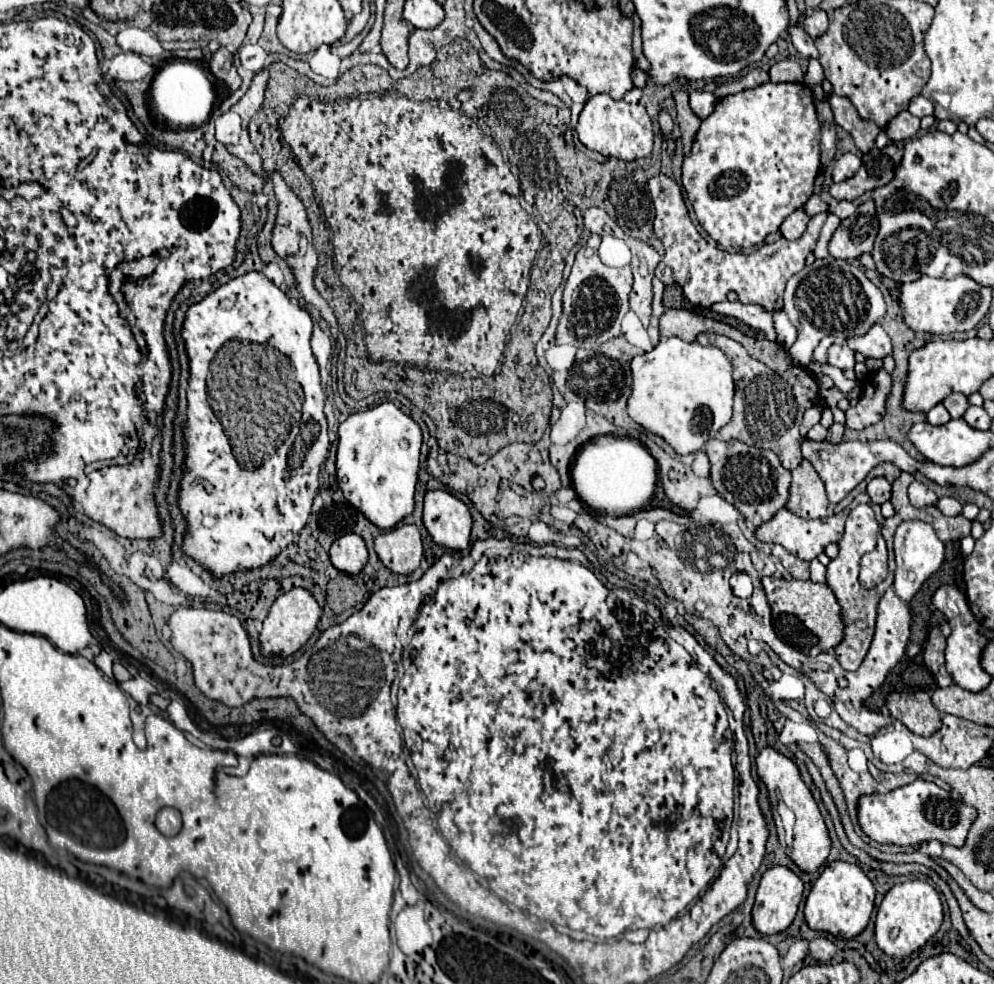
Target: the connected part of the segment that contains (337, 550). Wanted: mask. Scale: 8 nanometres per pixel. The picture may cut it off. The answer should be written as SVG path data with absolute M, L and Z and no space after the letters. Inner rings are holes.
M346 533L338 537L330 547L330 559L338 571L350 575L358 573L368 561L368 549L364 539L356 533Z

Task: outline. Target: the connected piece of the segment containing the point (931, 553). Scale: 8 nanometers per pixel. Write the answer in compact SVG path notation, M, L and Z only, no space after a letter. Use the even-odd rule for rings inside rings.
M904 521L894 533L894 555L896 555L896 581L894 589L902 601L912 601L922 583L942 567L944 543L936 537L934 529L924 521Z

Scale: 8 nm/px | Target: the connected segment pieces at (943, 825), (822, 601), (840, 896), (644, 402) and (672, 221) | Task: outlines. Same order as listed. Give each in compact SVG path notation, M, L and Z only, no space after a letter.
M916 779L914 783L898 787L886 795L882 793L864 795L860 797L860 805L858 805L860 827L870 839L878 843L894 843L904 847L928 843L932 839L942 841L944 845L962 847L976 817L978 811L974 811L974 807L956 801L948 791L924 779Z
M764 577L762 585L772 607L774 631L782 641L810 657L834 649L842 641L842 607L826 583Z
M832 861L814 881L810 895L806 897L804 915L810 929L824 931L834 937L840 935L844 939L852 939L858 933L862 933L864 927L868 925L874 909L874 897L876 897L876 889L872 881L864 875L864 871L856 863Z
M668 337L660 339L650 353L636 355L630 369L632 395L628 401L628 415L644 429L660 435L678 455L700 451L706 439L714 437L732 417L732 363L718 347L704 347L698 341L686 343L678 337Z
M666 175L652 177L648 181L648 191L656 209L654 233L662 241L666 251L666 255L656 267L656 277L666 285L670 285L672 277L672 281L676 281L684 289L684 295L694 305L700 307L712 307L714 303L726 301L728 291L736 291L742 303L758 303L766 311L780 311L784 283L806 265L806 255L814 251L820 229L826 221L826 213L818 213L810 219L804 235L794 241L780 239L776 243L762 245L758 251L748 255L728 253L716 249L704 237L700 237L700 233L696 231L696 227L688 217L688 209L682 199L680 187L672 179L668 179Z

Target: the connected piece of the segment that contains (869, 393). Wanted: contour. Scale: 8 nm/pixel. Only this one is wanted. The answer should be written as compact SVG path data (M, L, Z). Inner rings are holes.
M884 369L874 373L864 383L860 401L856 405L848 407L848 411L846 411L848 427L862 431L866 427L878 423L878 419L882 419L882 411L886 411L886 399L890 395L890 387L892 387L890 373L886 373Z

